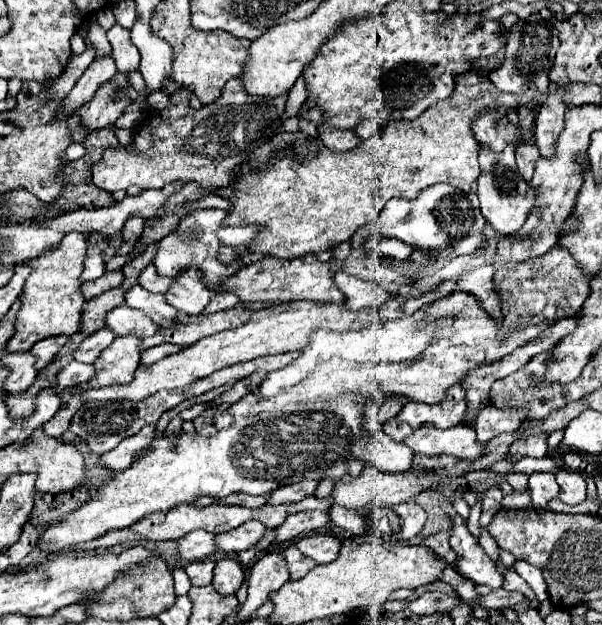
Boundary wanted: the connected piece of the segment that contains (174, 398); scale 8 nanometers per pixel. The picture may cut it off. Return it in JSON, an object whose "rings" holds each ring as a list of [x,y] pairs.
{"rings":[[[301,351],[297,353],[279,353],[279,355],[267,355],[267,357],[259,357],[259,359],[253,359],[253,361],[247,361],[247,363],[237,363],[237,365],[231,365],[231,367],[225,367],[221,371],[217,371],[215,375],[209,375],[205,379],[199,379],[197,383],[191,383],[189,387],[183,387],[183,389],[175,389],[175,391],[159,391],[151,397],[147,397],[145,401],[141,403],[131,403],[131,401],[109,401],[109,403],[101,403],[101,401],[87,401],[79,407],[79,411],[73,415],[71,419],[71,431],[75,435],[79,435],[81,439],[87,441],[89,449],[97,455],[103,455],[107,453],[109,449],[115,449],[125,437],[133,435],[139,431],[139,427],[147,425],[147,423],[157,423],[157,419],[161,417],[163,411],[167,409],[173,409],[177,407],[181,401],[185,399],[191,399],[191,397],[197,397],[197,395],[203,395],[211,389],[217,389],[225,383],[237,383],[241,381],[243,377],[255,373],[255,371],[263,371],[263,373],[269,373],[269,371],[277,371],[277,369],[283,369],[287,367],[289,363],[293,363],[297,357],[301,355]]]}

